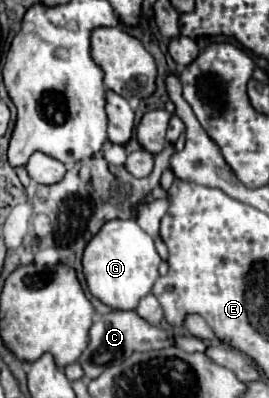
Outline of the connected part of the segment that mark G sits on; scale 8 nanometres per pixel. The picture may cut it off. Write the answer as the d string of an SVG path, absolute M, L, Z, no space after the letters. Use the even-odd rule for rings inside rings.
M133 218L105 222L105 226L101 226L101 230L87 242L87 246L83 250L83 260L81 260L89 292L97 300L107 304L109 308L121 310L121 312L123 310L135 310L139 300L151 292L155 280L159 278L159 262L161 262L161 258L159 258L159 254L155 250L153 238L145 230L141 230Z

